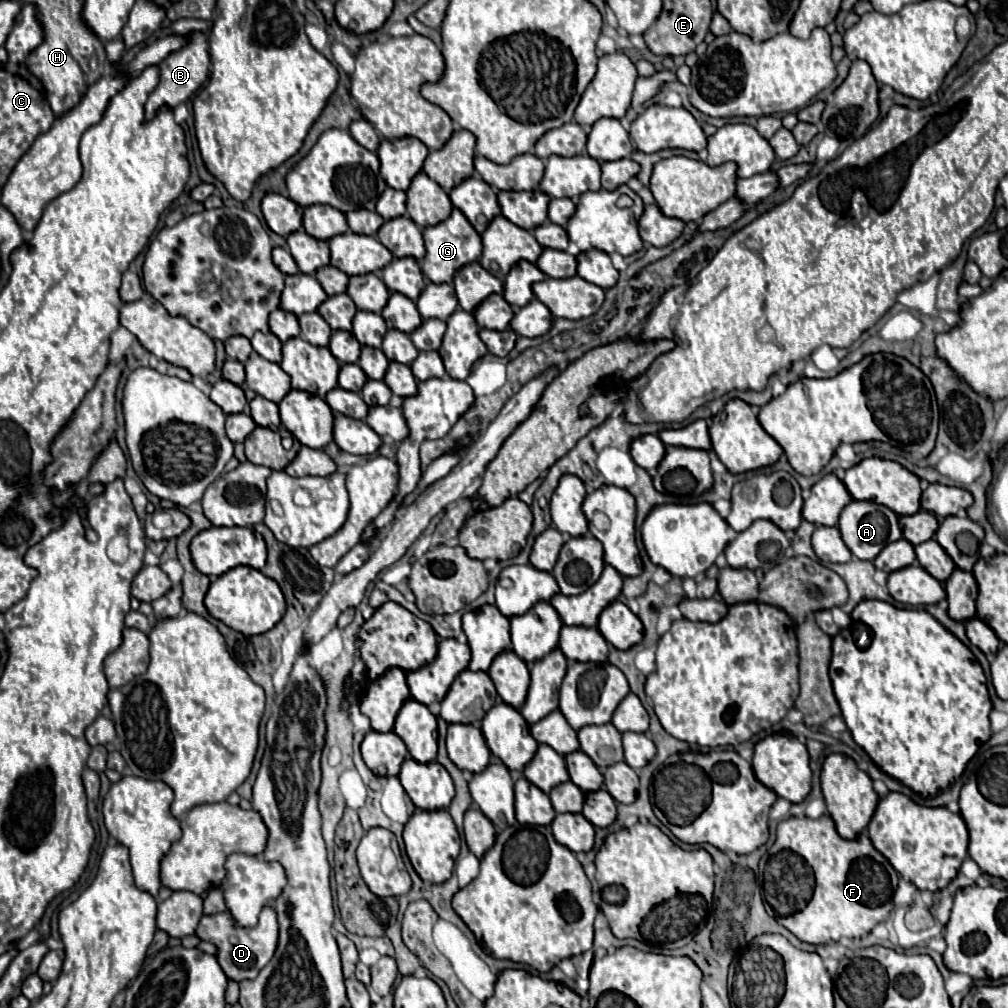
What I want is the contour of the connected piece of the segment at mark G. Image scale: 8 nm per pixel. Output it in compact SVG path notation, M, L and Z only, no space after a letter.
M454 209L446 221L434 227L426 227L424 241L426 241L426 257L424 257L422 273L432 283L452 283L454 275L462 267L476 263L482 257L482 239L460 209Z

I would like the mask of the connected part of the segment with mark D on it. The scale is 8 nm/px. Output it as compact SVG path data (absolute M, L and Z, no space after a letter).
M270 905L262 907L258 925L254 925L254 927L238 927L238 923L234 923L234 919L230 919L230 911L222 911L218 915L202 915L196 935L198 935L198 939L210 941L216 945L216 949L218 949L216 959L228 979L234 979L234 981L254 979L260 973L260 969L272 959L276 943L278 943L276 911Z

